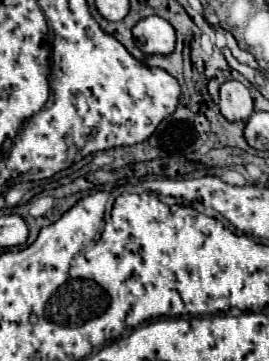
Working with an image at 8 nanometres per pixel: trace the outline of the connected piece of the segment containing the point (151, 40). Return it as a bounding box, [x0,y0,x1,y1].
[134,17,176,55]

